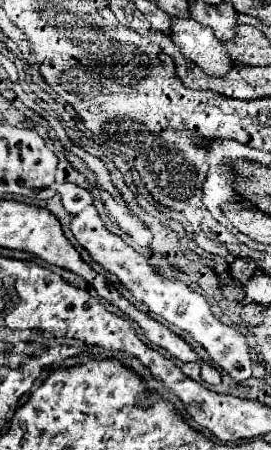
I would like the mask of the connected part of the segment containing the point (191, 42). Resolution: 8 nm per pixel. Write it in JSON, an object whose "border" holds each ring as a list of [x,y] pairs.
{"border":[[[172,17],[170,39],[186,59],[212,77],[222,77],[226,69],[232,67],[232,59],[228,57],[224,45],[212,37],[212,29],[200,25],[198,21]]]}

